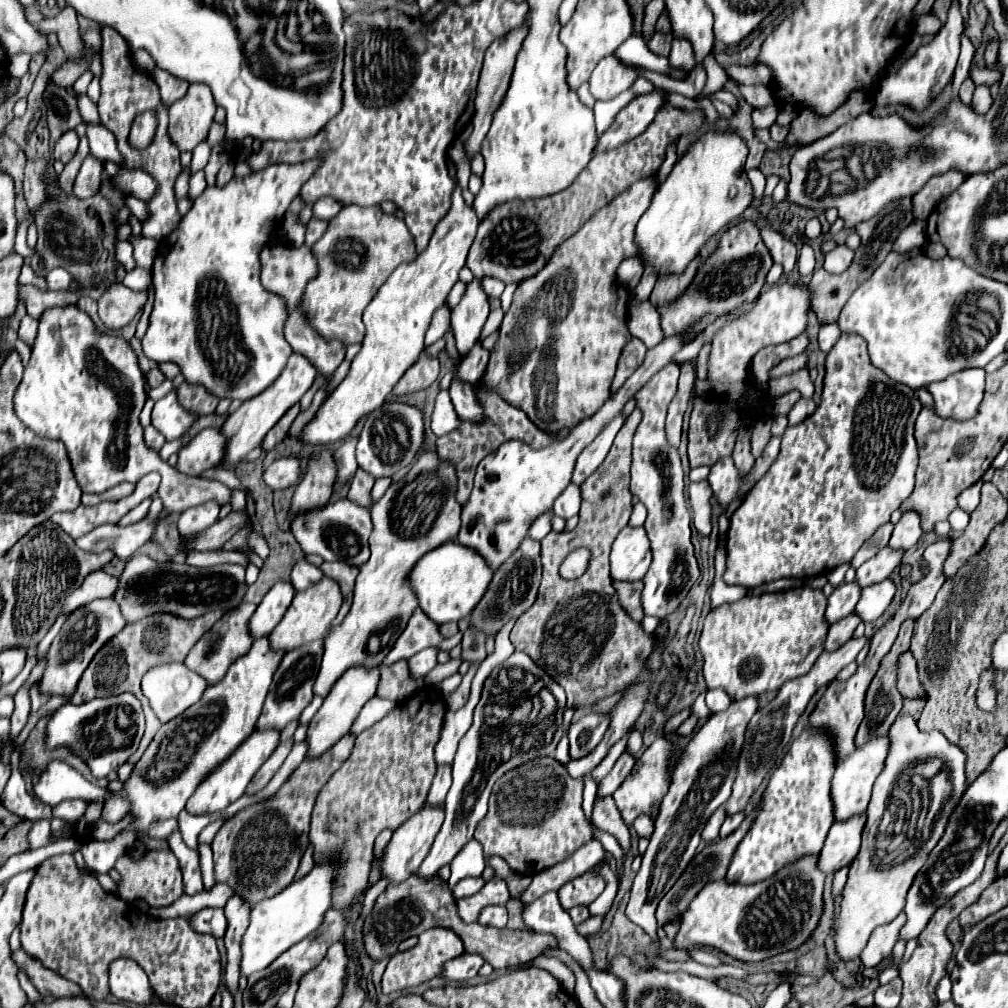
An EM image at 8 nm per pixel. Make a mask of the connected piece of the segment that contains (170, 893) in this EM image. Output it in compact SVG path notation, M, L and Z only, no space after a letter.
M158 849L158 851L148 851L140 859L132 861L130 855L122 855L114 869L120 873L122 881L118 885L118 895L124 901L134 901L134 899L144 899L150 907L168 907L172 905L178 897L182 897L184 887L182 887L182 875L178 867L178 859L172 855L170 849Z

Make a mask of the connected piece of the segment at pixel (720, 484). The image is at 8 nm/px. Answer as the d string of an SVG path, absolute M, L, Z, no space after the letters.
M732 457L720 459L712 469L710 469L710 487L714 491L714 497L720 501L722 507L728 507L736 497L736 489L744 483L744 477L736 473Z

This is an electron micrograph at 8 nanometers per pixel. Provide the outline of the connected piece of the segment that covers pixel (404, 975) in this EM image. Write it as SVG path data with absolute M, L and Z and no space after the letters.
M438 927L438 929L424 931L414 949L392 955L392 959L388 961L388 967L384 971L384 977L382 977L382 993L390 995L390 993L396 993L396 991L412 989L412 987L418 987L418 985L422 985L422 983L426 983L434 977L440 977L444 963L460 955L460 945L462 945L460 939L448 929Z

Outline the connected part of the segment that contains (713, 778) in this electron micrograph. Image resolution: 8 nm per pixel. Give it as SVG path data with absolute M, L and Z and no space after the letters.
M744 697L740 701L732 701L726 711L714 713L688 743L680 759L680 765L672 775L670 789L662 801L660 815L656 819L656 831L642 857L642 867L634 879L630 901L626 907L626 917L632 923L640 925L650 935L660 956L667 961L687 961L690 957L686 951L670 951L662 947L659 937L656 937L658 925L654 911L660 899L684 873L688 861L692 861L696 847L700 845L700 829L704 829L708 817L730 797L732 777L736 773L736 759L744 743L744 729L746 723L756 713L756 709L758 709L756 697Z

